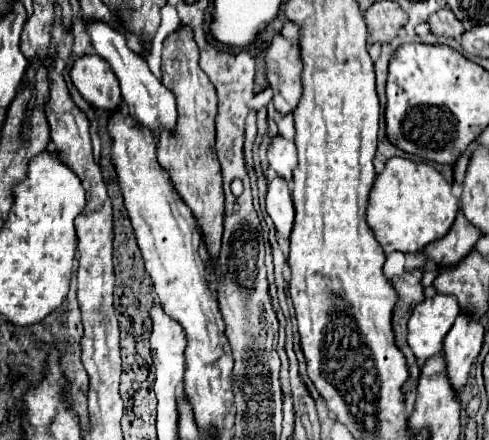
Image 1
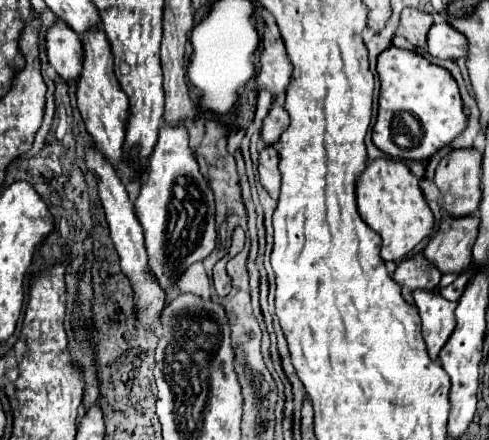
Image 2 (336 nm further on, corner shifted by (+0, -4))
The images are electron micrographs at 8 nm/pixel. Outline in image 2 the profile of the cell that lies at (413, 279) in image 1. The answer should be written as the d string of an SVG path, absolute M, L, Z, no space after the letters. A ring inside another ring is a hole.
M415 254L411 258L405 258L401 260L397 272L393 274L395 282L401 284L403 288L403 298L415 306L415 300L413 300L413 292L417 288L421 290L427 290L427 292L433 292L441 280L441 272L425 260L423 254Z

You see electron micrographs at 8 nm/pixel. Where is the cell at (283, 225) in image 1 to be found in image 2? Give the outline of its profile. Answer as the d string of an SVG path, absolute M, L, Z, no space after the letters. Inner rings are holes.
M265 146L259 152L259 182L269 192L269 196L277 200L279 186L281 186L281 174L279 174L279 154L273 146Z

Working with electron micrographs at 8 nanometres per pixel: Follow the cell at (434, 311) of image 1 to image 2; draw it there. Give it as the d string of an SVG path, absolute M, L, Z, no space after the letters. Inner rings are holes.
M423 290L413 292L413 298L419 308L421 330L423 330L423 340L427 344L427 352L431 360L437 360L439 350L449 340L455 328L453 310L457 302L445 300L439 292L423 292Z

